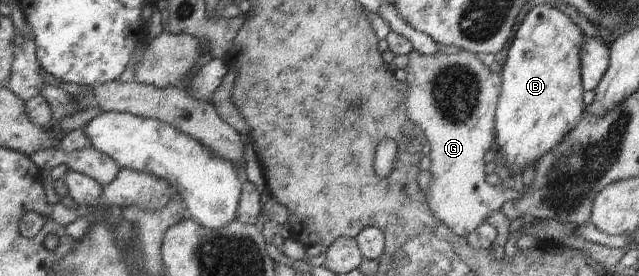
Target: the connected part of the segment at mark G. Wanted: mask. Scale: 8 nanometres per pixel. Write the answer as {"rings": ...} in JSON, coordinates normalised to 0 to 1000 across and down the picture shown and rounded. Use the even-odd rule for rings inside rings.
{"rings":[[[645,185],[638,199],[634,246],[635,301],[640,312],[640,355],[634,370],[637,420],[660,467],[668,500],[667,518],[674,533],[668,565],[674,587],[670,623],[676,634],[676,659],[665,707],[667,739],[690,808],[698,812],[710,848],[728,862],[761,804],[773,761],[782,761],[789,736],[811,710],[806,688],[775,678],[761,659],[757,565],[775,504],[775,399],[784,330],[784,272],[767,261],[754,228],[754,203],[736,185],[712,199],[689,188],[681,199],[662,199]]]}

